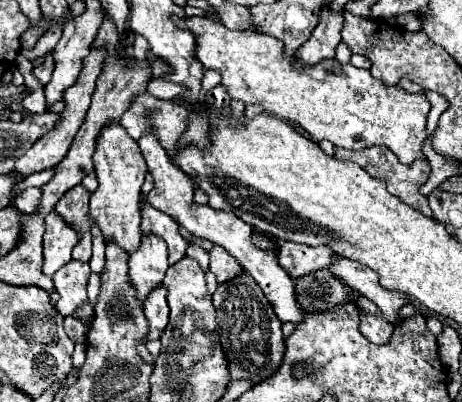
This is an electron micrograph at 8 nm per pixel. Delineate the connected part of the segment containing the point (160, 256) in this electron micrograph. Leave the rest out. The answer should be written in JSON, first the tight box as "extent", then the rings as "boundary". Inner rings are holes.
{"extent":[130,235,168,299],"boundary":[[[142,235],[140,247],[130,253],[130,279],[138,291],[138,299],[144,297],[158,285],[162,285],[168,265],[168,251],[164,239],[156,235]]]}

